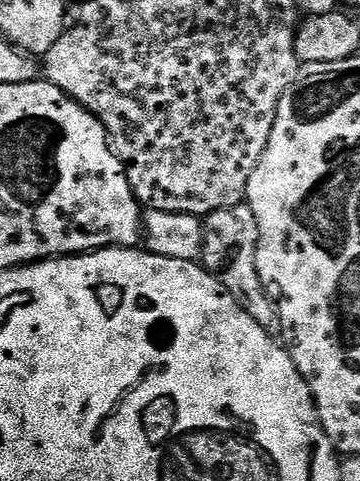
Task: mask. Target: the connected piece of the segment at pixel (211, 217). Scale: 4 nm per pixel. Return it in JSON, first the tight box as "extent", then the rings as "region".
{"extent":[201,204,280,332],"region":[[[240,204],[221,208],[203,218],[203,252],[201,265],[203,269],[215,275],[220,284],[245,308],[253,320],[268,332],[280,329],[279,311],[272,295],[261,284],[257,272],[257,244],[259,229],[257,216],[253,216],[250,206]]]}

